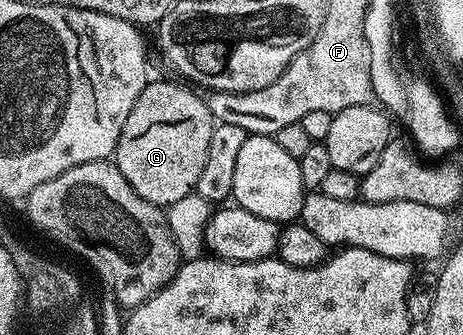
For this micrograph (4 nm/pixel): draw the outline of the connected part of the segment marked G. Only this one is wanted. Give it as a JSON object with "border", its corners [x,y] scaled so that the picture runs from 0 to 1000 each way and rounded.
{"border":[[[367,239],[317,248],[302,293],[294,293],[294,316],[285,316],[285,340],[276,340],[276,364],[268,364],[268,388],[259,388],[259,412],[242,469],[259,519],[276,531],[276,555],[285,555],[302,591],[352,627],[419,573],[423,543],[432,543],[432,519],[441,510],[441,481],[449,475],[449,421],[458,415],[467,367],[443,296],[434,284],[428,290],[430,278],[417,260],[382,248],[374,251]]]}

